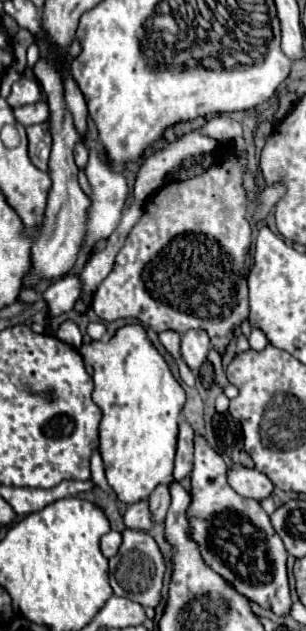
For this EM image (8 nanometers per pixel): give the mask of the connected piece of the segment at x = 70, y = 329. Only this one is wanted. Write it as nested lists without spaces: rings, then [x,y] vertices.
[[[65,320],[65,322],[61,324],[61,328],[57,330],[55,336],[57,336],[59,340],[75,346],[75,348],[81,348],[81,344],[83,344],[83,342],[81,342],[81,332],[79,332],[77,324],[71,322],[71,320]]]

